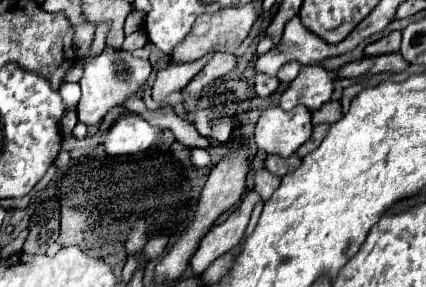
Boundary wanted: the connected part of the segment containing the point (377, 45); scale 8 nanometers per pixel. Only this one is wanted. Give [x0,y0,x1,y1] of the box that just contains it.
[364,31,402,57]

